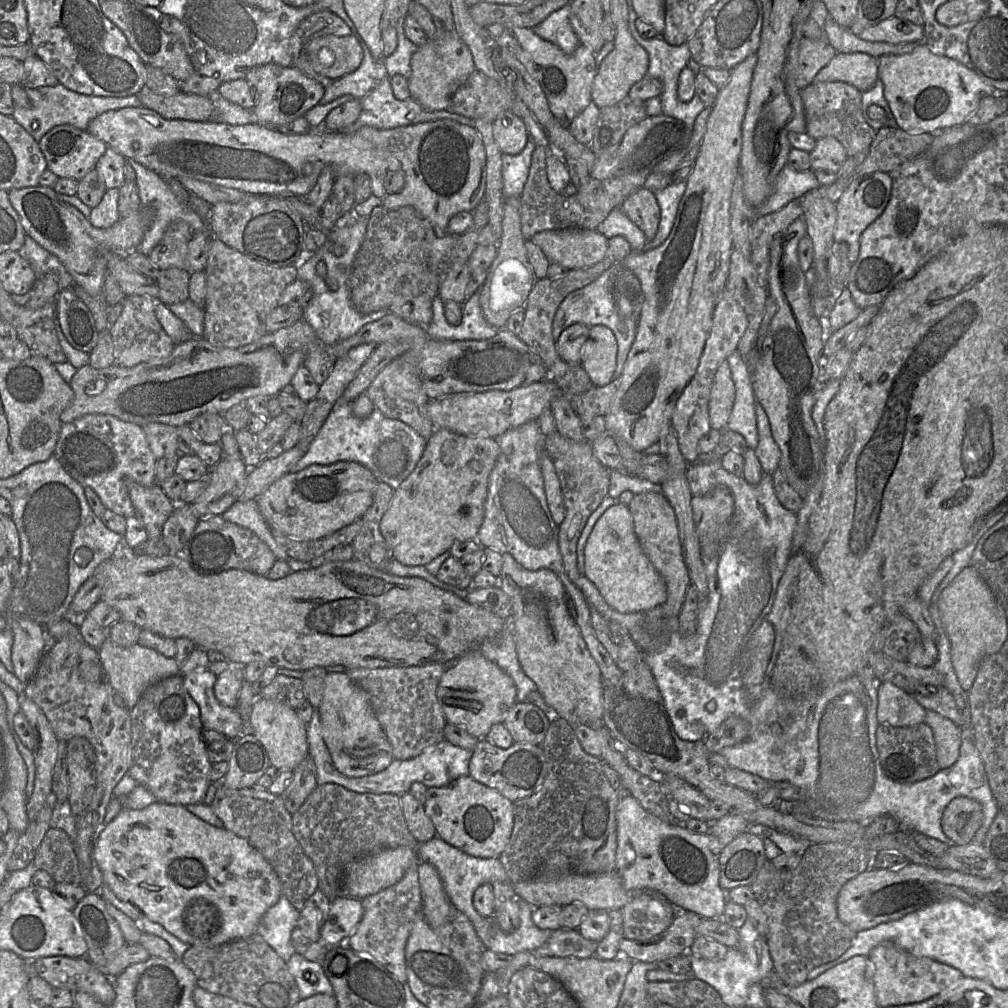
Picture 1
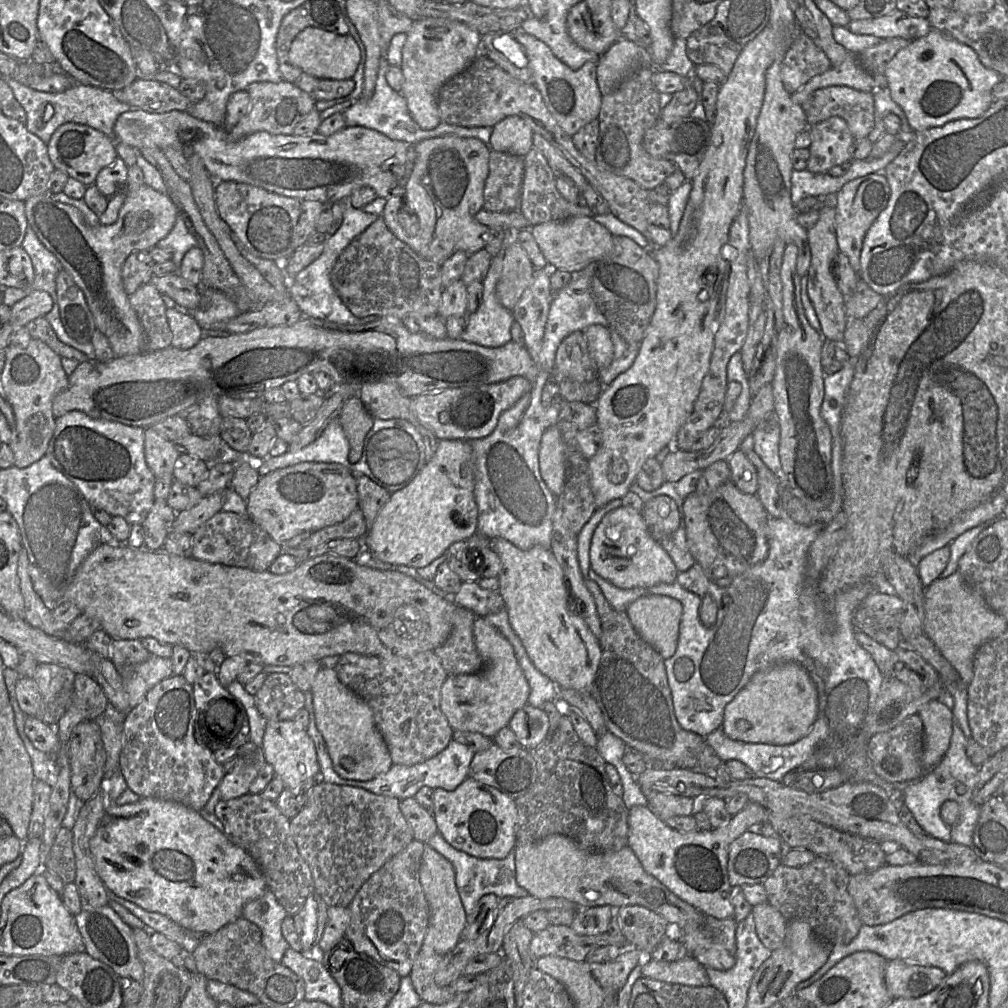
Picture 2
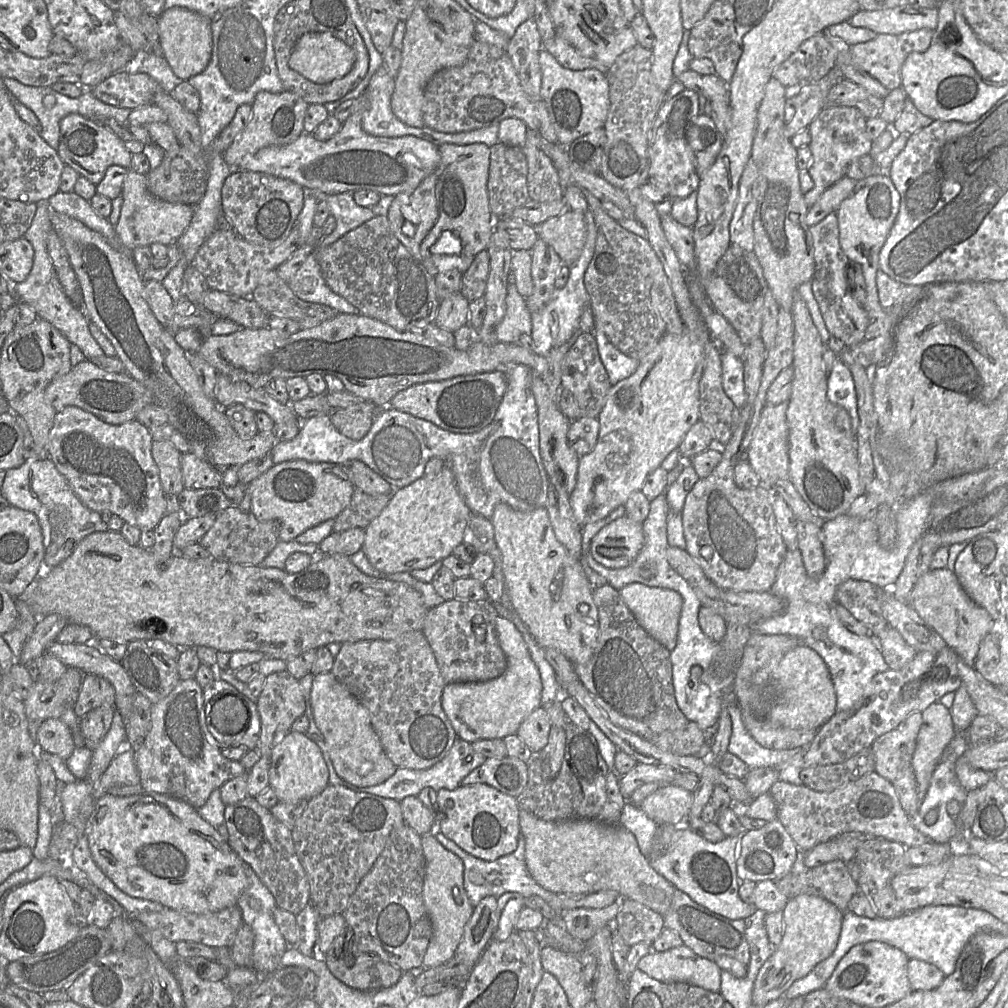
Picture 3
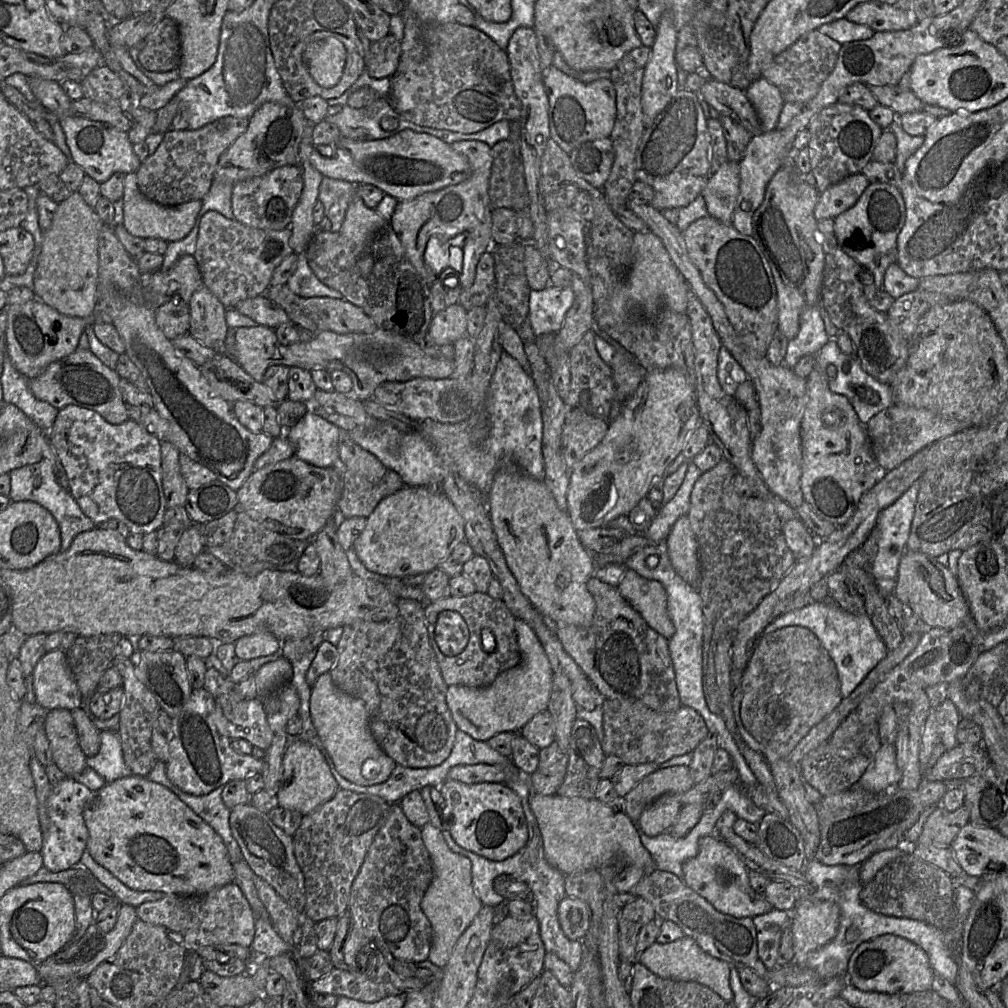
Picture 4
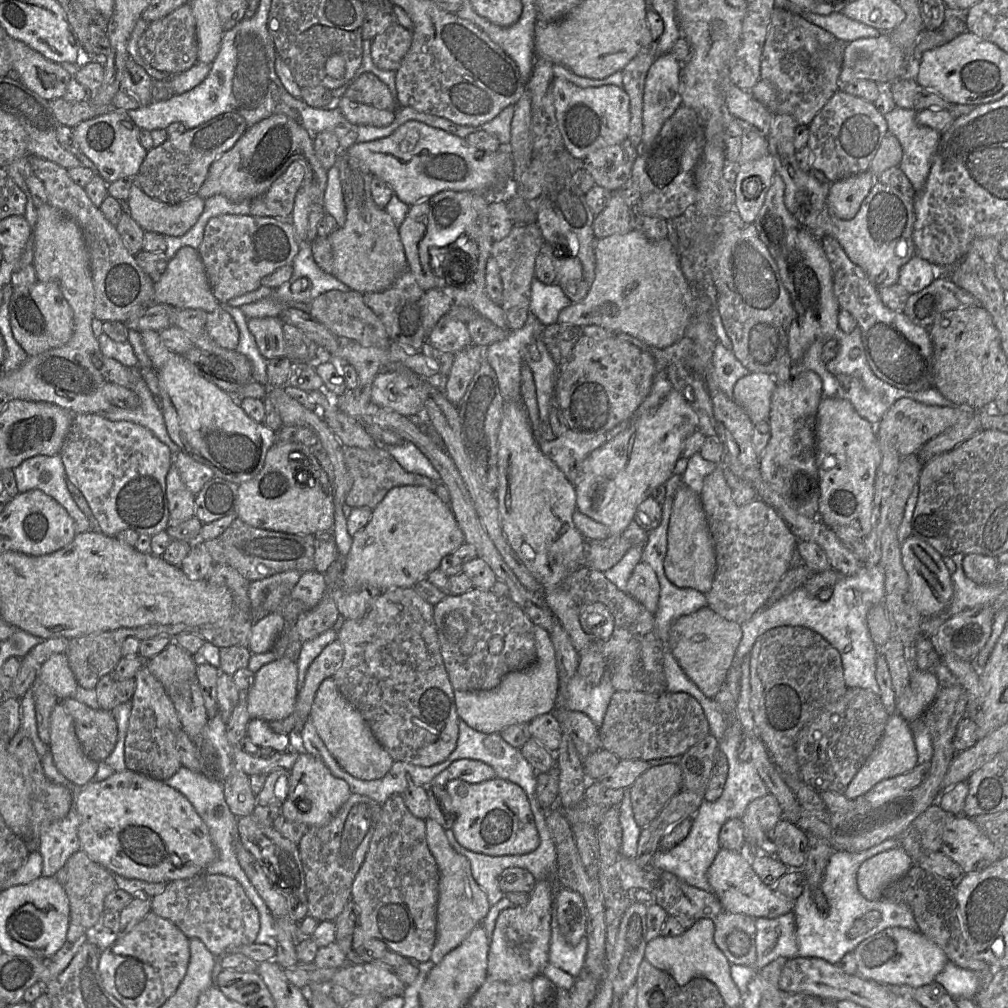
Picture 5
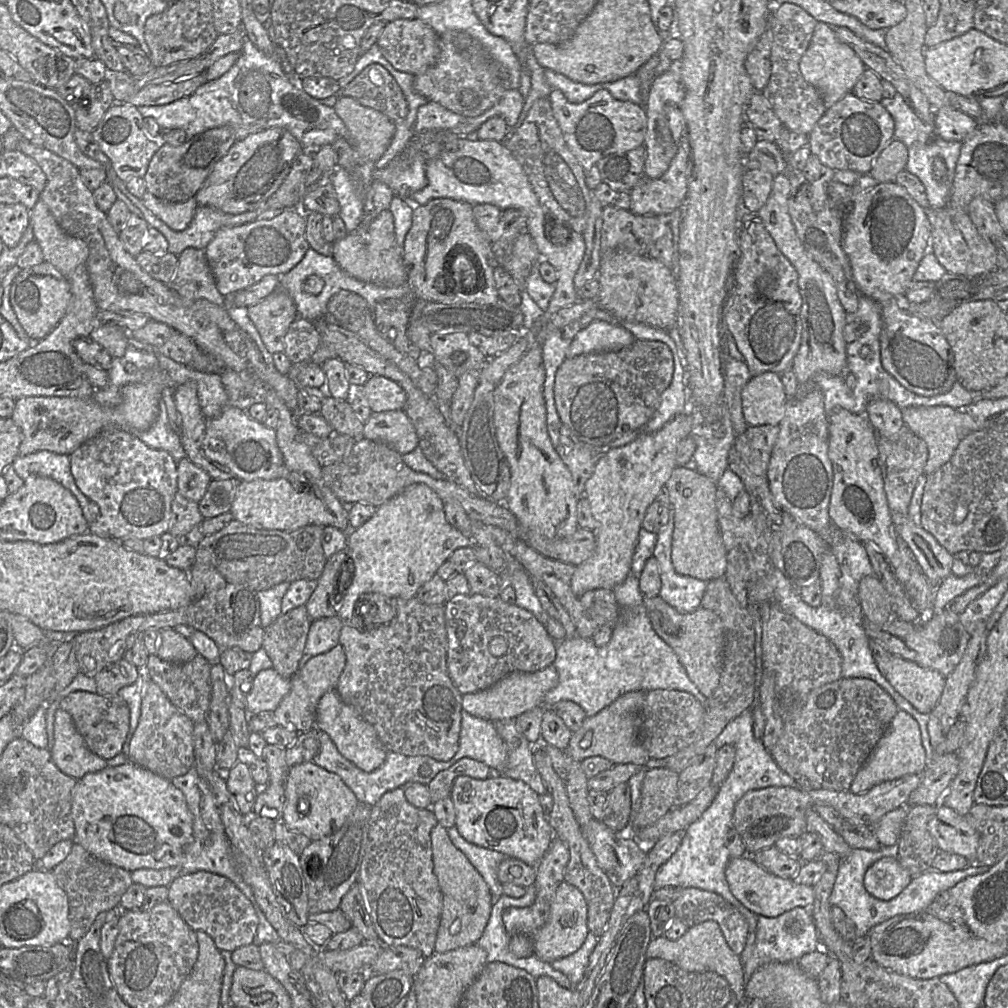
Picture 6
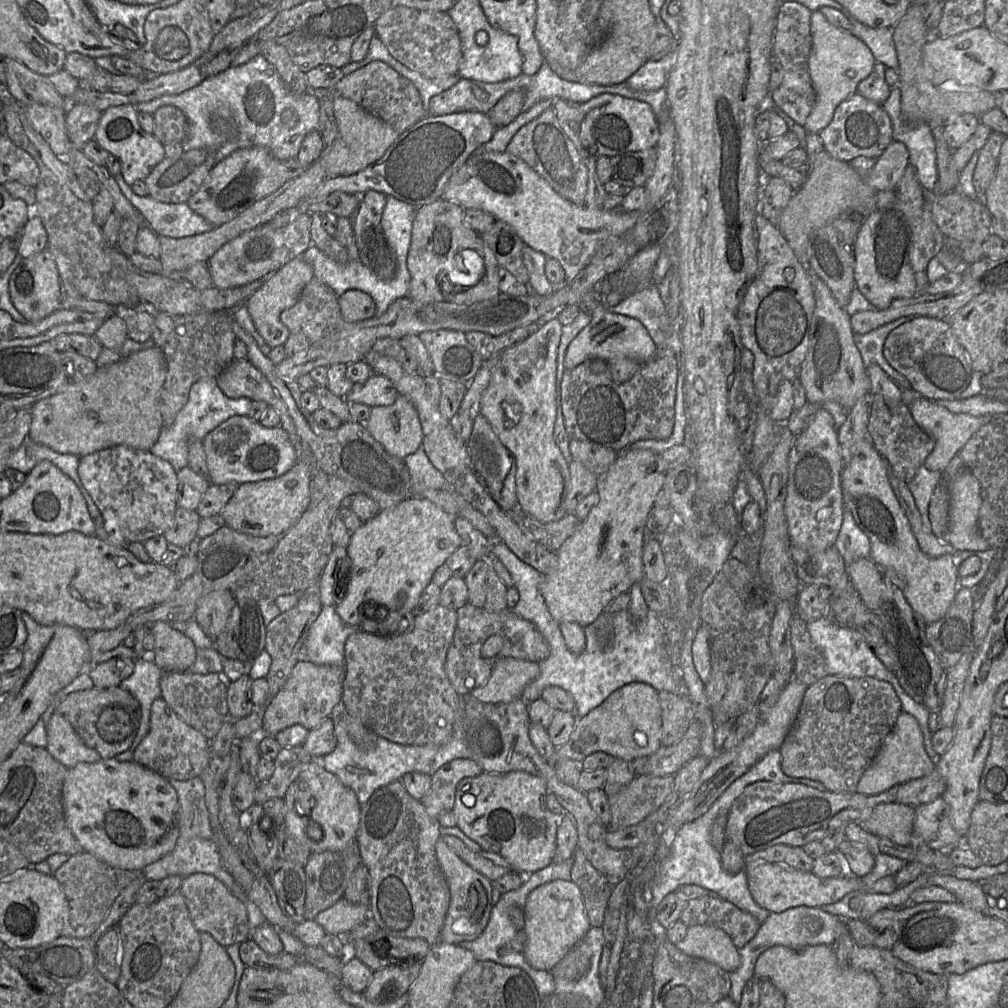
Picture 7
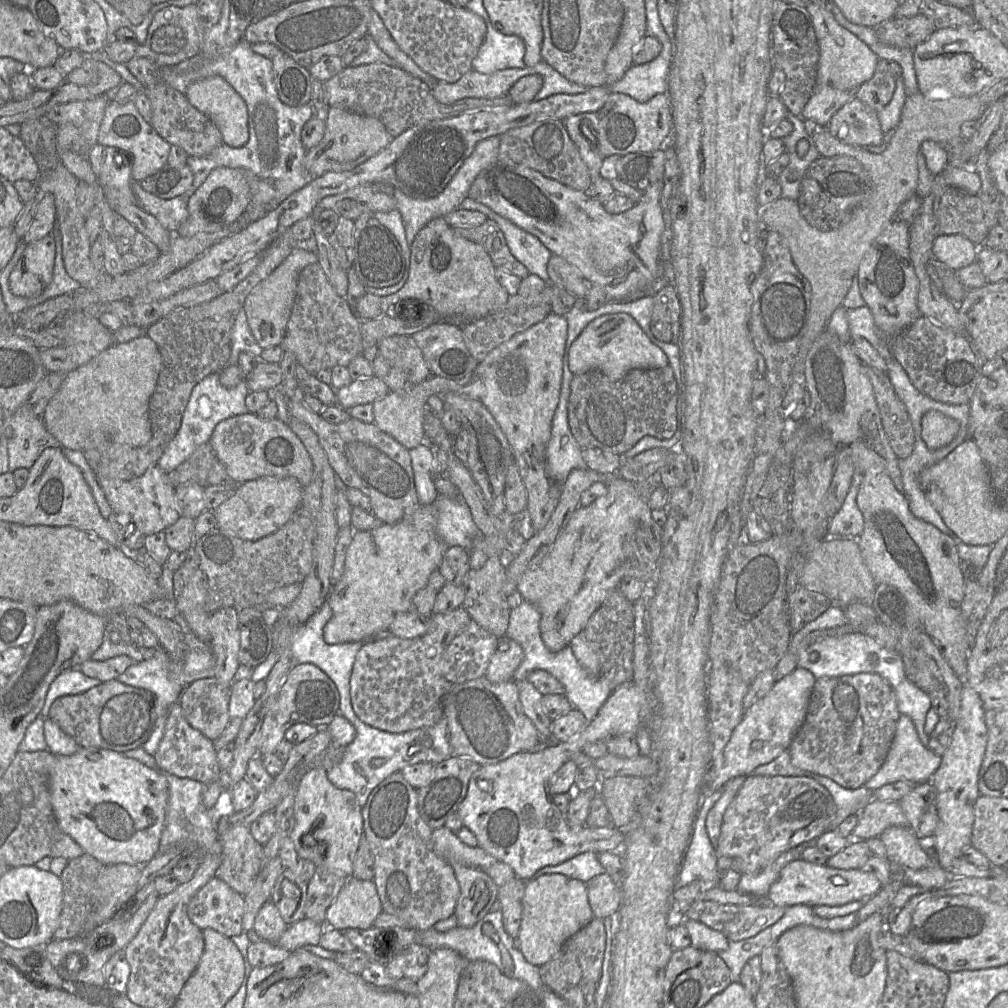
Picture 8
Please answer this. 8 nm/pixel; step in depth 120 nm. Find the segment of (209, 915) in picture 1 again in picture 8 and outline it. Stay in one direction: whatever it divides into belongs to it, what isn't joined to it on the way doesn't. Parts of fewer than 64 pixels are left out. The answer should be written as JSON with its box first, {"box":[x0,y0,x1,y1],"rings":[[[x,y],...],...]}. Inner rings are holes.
{"box":[50,748,169,865],"rings":[[[84,748],[70,756],[56,755],[55,765],[50,779],[51,803],[60,828],[73,838],[85,851],[103,864],[112,865],[126,863],[131,865],[144,865],[157,854],[160,847],[161,836],[165,827],[169,787],[165,773],[159,769],[152,769],[136,759],[126,757],[124,753],[109,749]]]}

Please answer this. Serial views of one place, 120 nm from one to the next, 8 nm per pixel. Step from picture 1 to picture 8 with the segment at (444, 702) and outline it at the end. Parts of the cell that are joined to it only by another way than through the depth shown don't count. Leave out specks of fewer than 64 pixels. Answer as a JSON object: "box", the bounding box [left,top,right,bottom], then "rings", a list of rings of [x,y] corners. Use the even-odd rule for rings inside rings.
{"box":[484,635,523,683],"rings":[[[506,635],[499,637],[497,649],[490,659],[484,676],[493,683],[512,680],[523,657],[523,649],[517,641]]]}

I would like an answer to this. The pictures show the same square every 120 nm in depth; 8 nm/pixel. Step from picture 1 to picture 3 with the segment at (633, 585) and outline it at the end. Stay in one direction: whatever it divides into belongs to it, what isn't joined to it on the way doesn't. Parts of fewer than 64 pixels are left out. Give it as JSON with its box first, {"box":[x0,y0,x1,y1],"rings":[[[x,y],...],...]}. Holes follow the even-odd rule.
{"box":[590,516,643,569],"rings":[[[623,516],[604,526],[592,538],[590,553],[604,567],[619,569],[632,564],[643,545],[642,524]]]}

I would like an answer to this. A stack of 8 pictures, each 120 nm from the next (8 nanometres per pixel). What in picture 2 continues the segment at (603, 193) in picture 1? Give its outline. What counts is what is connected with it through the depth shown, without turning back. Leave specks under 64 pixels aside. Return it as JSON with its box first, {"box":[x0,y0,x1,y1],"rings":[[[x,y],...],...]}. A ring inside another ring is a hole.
{"box":[519,117,711,227],"rings":[[[685,117],[673,123],[658,120],[643,138],[643,147],[653,157],[670,160],[685,175],[687,181],[694,178],[711,139],[711,124],[707,121]],[[532,146],[523,157],[524,175],[520,195],[519,211],[528,220],[530,227],[538,224],[563,221],[572,217],[594,217],[595,213],[588,206],[580,206],[564,199],[556,188],[555,179],[550,166],[542,153]]]}

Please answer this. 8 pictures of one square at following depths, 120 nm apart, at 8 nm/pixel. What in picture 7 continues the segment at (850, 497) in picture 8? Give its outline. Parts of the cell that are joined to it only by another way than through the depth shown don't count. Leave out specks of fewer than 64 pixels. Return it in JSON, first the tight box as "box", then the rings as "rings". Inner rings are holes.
{"box":[834,508,870,569],"rings":[[[845,508],[842,524],[834,546],[845,562],[845,569],[846,565],[859,558],[870,557],[870,542],[868,537],[859,528],[852,513]]]}

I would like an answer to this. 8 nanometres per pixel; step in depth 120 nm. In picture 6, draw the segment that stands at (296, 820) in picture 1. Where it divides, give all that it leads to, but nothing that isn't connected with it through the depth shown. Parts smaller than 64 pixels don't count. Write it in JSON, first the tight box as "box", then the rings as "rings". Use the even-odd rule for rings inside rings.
{"box":[299,803,371,914],"rings":[[[359,803],[337,832],[311,841],[299,855],[307,886],[308,912],[310,914],[338,909],[342,898],[357,883],[368,843],[370,813],[371,806]]]}

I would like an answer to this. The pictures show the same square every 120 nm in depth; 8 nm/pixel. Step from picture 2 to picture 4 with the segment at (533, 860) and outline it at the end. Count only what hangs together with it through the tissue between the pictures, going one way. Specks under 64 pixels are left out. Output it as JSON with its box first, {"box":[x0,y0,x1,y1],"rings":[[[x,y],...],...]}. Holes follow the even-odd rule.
{"box":[530,794,656,875],"rings":[[[557,794],[530,796],[533,812],[543,841],[546,861],[564,875],[599,869],[608,860],[641,868],[644,875],[656,869],[650,853],[643,847],[639,832],[625,812],[615,811],[596,798],[564,797]]]}

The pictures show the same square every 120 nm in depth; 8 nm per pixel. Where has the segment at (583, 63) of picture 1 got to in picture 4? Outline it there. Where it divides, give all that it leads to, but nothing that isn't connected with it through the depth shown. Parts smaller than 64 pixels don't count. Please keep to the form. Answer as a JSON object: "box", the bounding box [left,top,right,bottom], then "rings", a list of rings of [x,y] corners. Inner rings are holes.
{"box":[543,65,617,153],"rings":[[[551,65],[543,71],[543,84],[549,103],[550,137],[566,153],[583,142],[610,138],[617,108],[616,91],[609,79],[583,83]]]}

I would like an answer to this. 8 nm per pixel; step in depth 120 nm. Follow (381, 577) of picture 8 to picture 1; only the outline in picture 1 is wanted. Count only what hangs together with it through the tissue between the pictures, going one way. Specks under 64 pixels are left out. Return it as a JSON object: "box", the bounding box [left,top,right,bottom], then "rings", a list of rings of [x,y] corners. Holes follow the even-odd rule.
{"box":[379,429,499,566],"rings":[[[435,429],[432,435],[426,440],[426,445],[414,471],[401,483],[393,492],[391,502],[385,511],[379,525],[381,541],[383,541],[391,552],[393,559],[401,564],[409,566],[427,565],[436,557],[449,551],[455,541],[467,541],[476,539],[477,533],[484,519],[484,504],[488,491],[488,483],[491,472],[496,464],[499,455],[499,445],[494,438],[472,437],[457,434],[448,429]]]}

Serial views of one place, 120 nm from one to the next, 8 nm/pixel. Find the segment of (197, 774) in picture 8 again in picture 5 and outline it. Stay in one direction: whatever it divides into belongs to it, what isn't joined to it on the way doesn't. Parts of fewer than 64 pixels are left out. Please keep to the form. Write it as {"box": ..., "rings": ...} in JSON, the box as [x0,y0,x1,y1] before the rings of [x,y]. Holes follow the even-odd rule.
{"box":[124,665,182,781],"rings":[[[143,665],[136,673],[135,691],[124,743],[127,769],[155,780],[165,781],[182,766],[176,748],[176,736],[181,722],[172,700],[163,685]]]}

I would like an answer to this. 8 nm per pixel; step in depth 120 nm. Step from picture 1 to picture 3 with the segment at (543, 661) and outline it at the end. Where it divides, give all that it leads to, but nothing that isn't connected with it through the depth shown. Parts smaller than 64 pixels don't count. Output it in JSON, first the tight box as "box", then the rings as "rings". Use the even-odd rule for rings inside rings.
{"box":[491,503,598,665],"rings":[[[499,503],[491,517],[495,541],[501,552],[505,590],[512,608],[525,624],[537,644],[563,653],[574,665],[587,662],[598,641],[598,608],[591,586],[580,560],[573,558],[558,541],[546,507],[522,512],[505,503]]]}

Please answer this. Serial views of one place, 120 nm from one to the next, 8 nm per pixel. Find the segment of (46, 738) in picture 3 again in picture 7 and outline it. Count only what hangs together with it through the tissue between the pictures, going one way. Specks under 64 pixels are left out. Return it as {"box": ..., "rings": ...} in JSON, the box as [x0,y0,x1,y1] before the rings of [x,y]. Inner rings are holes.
{"box":[46,711,102,769],"rings":[[[54,711],[46,726],[48,752],[67,769],[80,762],[95,763],[102,759],[98,752],[88,747],[70,722]]]}

